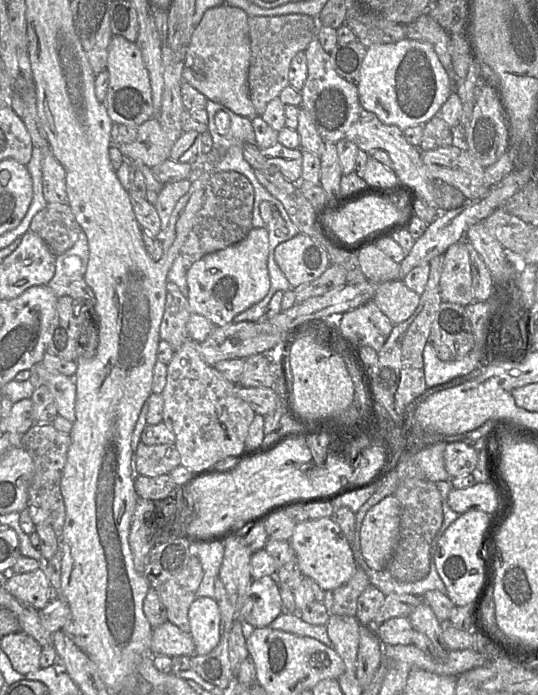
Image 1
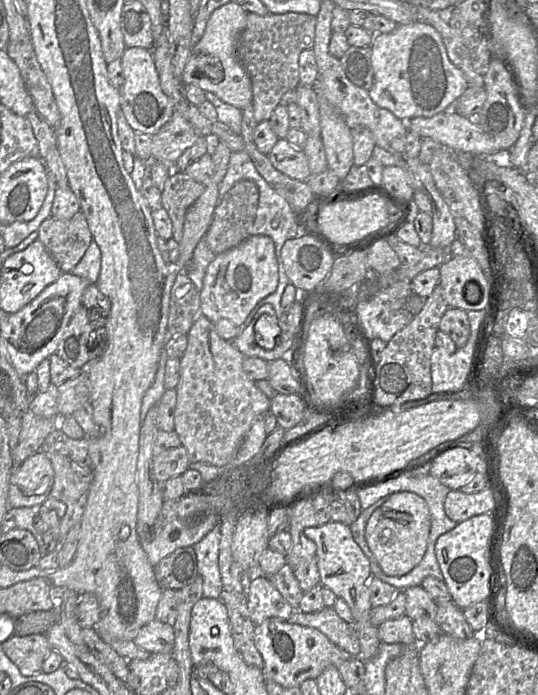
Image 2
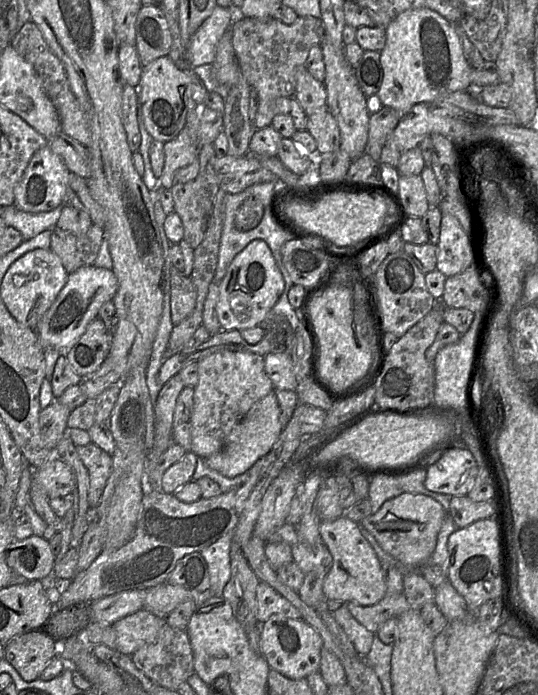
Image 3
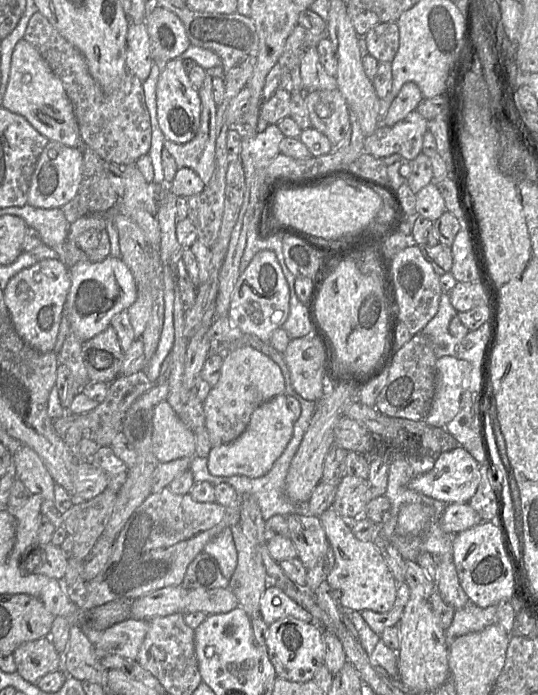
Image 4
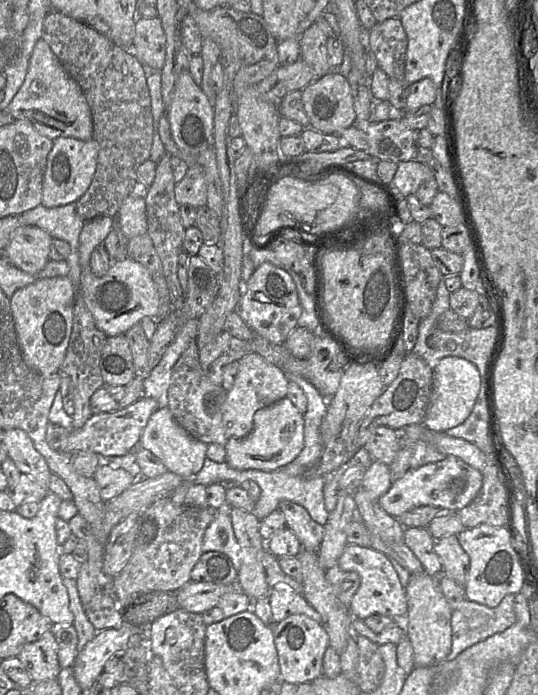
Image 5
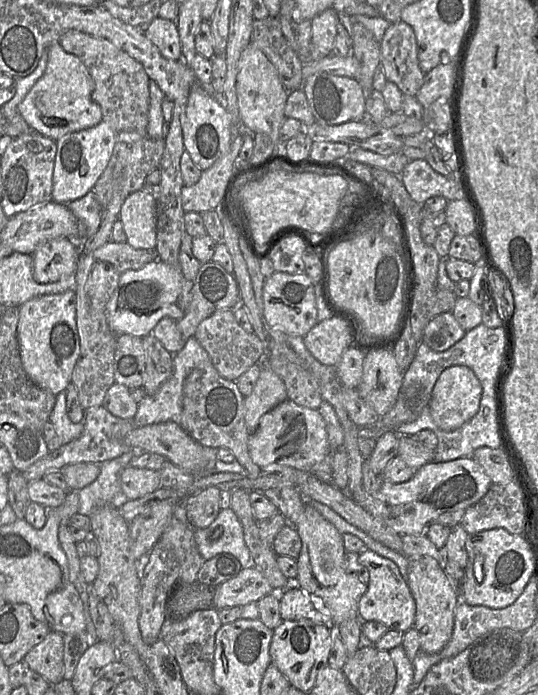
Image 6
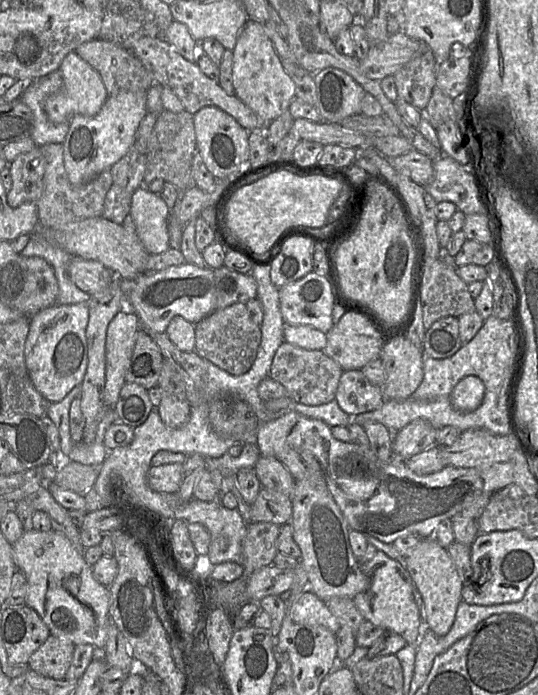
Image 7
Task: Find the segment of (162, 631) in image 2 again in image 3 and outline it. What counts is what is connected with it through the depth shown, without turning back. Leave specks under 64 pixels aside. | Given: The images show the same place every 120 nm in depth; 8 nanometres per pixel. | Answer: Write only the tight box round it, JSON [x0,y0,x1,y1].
[112,609,165,656]

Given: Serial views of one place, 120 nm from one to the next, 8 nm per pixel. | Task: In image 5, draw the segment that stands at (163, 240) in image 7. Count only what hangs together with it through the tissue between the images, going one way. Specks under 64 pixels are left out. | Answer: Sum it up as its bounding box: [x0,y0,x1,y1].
[116,195,148,239]

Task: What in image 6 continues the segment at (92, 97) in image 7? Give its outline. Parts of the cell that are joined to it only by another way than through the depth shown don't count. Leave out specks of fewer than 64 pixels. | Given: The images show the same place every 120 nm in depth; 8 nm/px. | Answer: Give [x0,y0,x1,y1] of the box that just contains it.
[18,42,102,141]

